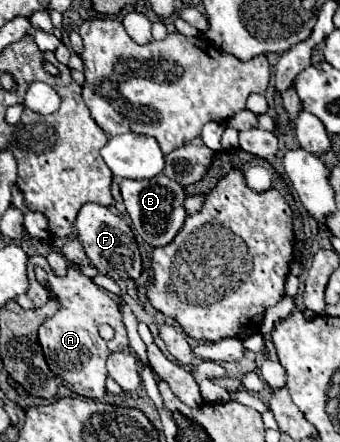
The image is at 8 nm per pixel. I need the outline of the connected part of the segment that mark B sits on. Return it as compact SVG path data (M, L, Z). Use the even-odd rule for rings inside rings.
M156 175L146 181L124 179L120 183L120 189L122 189L126 211L132 219L132 227L142 235L142 239L146 243L150 243L152 247L168 245L176 237L176 233L180 231L180 227L184 225L184 219L186 219L184 187L180 183L174 183L174 179L170 179L166 175Z

